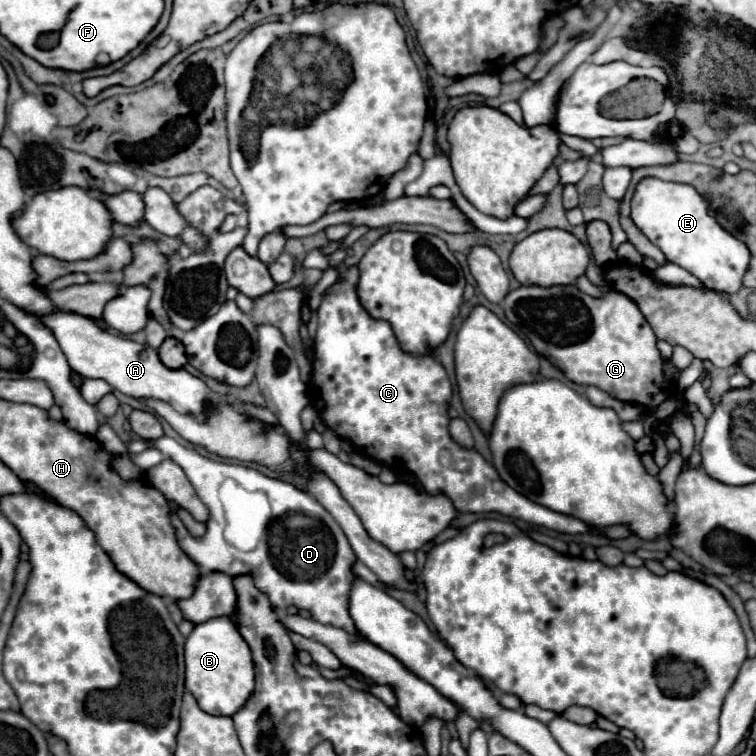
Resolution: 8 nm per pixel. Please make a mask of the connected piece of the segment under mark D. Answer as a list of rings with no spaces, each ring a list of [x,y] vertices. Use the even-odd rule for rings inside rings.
[[[166,435],[156,439],[154,445],[158,449],[162,449],[162,453],[166,457],[180,463],[186,477],[194,485],[198,497],[210,509],[206,533],[200,539],[196,539],[188,531],[184,531],[184,525],[180,523],[178,515],[170,513],[170,523],[176,531],[180,549],[200,569],[228,573],[230,577],[250,575],[254,585],[264,595],[268,595],[270,603],[276,605],[276,609],[288,609],[290,605],[294,605],[298,609],[308,609],[314,621],[344,629],[346,633],[350,633],[358,639],[364,639],[360,635],[358,627],[354,625],[354,619],[348,613],[350,591],[352,591],[352,583],[356,581],[356,575],[352,573],[356,555],[354,555],[344,531],[340,529],[340,525],[314,497],[310,497],[306,491],[298,489],[296,485],[292,485],[288,481],[268,477],[252,467],[208,459]],[[228,477],[236,479],[246,491],[264,491],[272,505],[272,517],[274,517],[276,525],[272,527],[270,535],[260,541],[256,551],[250,551],[250,553],[238,551],[236,547],[228,545],[228,541],[224,539],[224,529],[228,525],[228,519],[226,519],[224,505],[220,501],[220,485]]]

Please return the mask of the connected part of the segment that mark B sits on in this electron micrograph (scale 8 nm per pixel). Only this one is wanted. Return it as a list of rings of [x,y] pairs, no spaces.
[[[216,617],[192,629],[184,645],[184,665],[186,689],[196,697],[200,709],[206,713],[230,717],[240,709],[240,705],[244,705],[248,693],[254,689],[252,653],[248,653],[248,645],[244,645],[244,639],[228,617]]]

